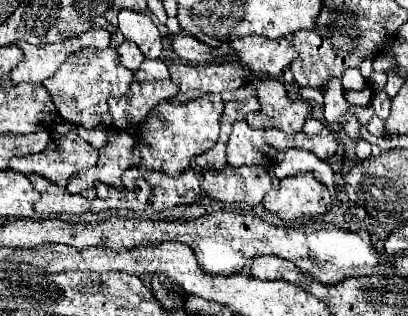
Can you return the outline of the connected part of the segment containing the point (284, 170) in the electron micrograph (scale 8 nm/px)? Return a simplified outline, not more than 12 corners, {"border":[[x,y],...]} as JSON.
{"border":[[287,149],[275,157],[279,179],[315,173],[333,193],[333,171],[315,153]]}

